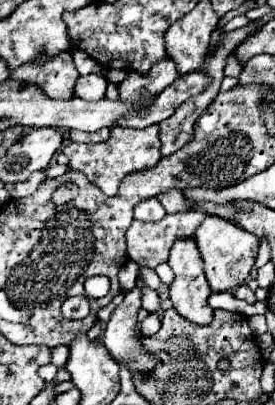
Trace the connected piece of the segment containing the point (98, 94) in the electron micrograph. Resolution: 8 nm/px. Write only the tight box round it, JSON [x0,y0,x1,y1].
[75,75,107,101]

